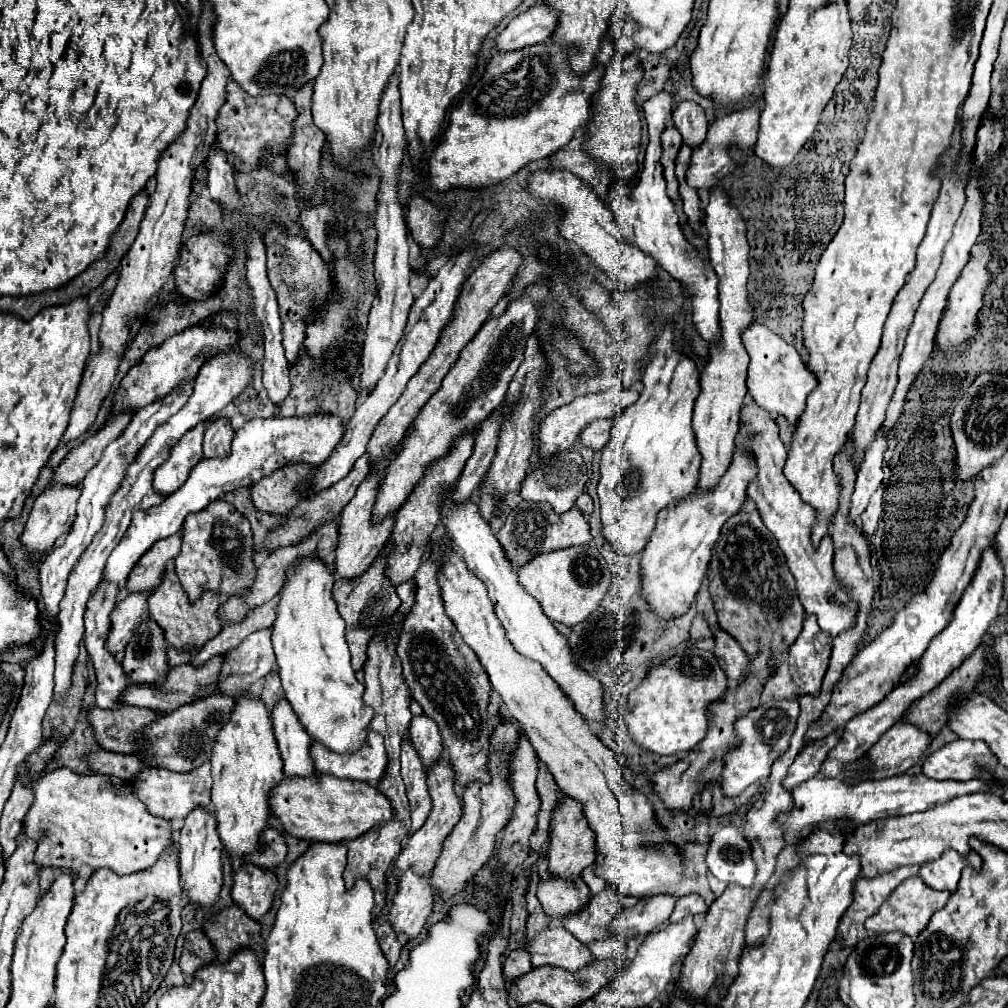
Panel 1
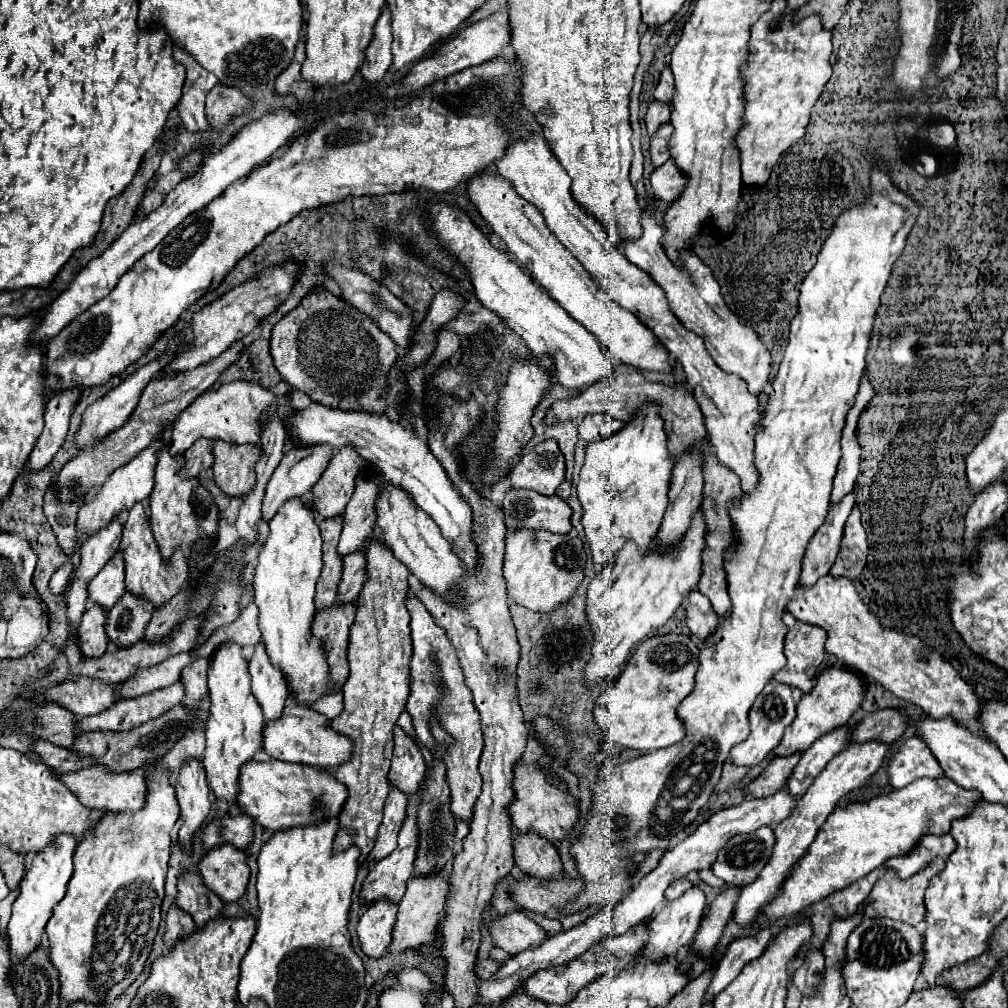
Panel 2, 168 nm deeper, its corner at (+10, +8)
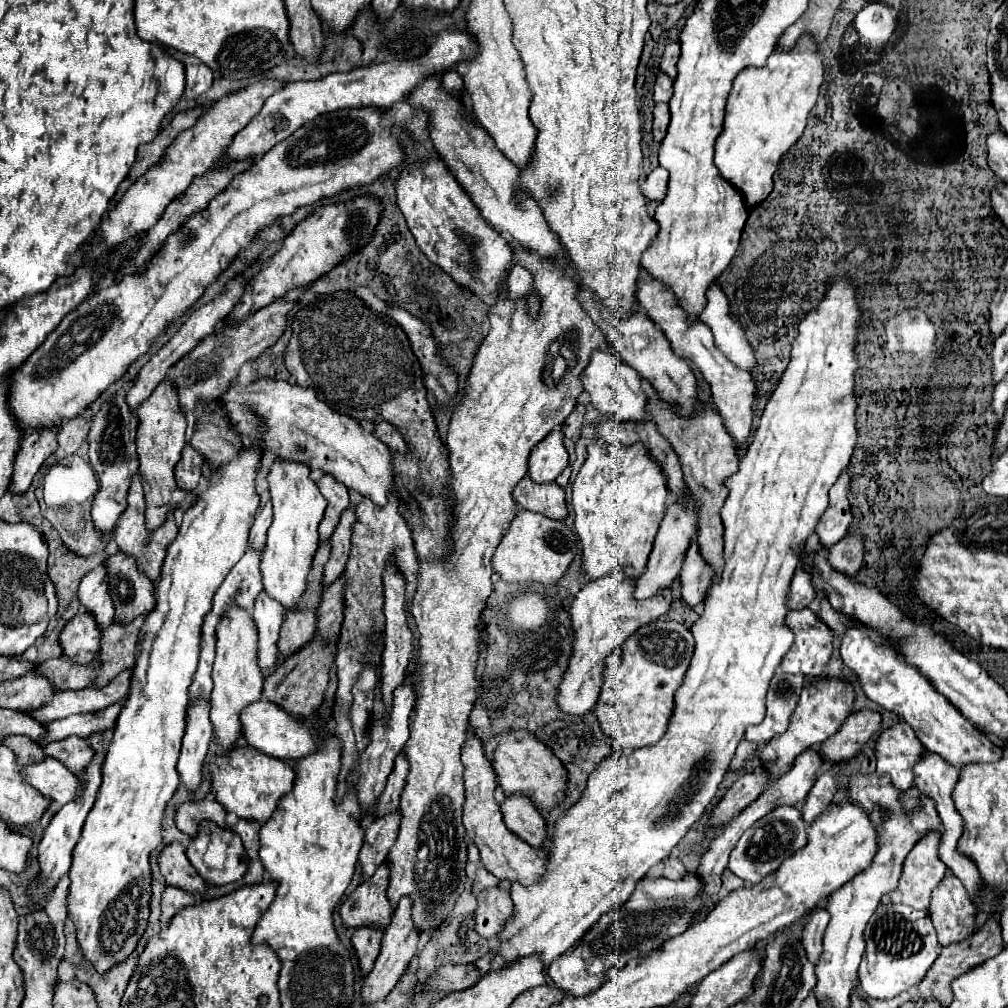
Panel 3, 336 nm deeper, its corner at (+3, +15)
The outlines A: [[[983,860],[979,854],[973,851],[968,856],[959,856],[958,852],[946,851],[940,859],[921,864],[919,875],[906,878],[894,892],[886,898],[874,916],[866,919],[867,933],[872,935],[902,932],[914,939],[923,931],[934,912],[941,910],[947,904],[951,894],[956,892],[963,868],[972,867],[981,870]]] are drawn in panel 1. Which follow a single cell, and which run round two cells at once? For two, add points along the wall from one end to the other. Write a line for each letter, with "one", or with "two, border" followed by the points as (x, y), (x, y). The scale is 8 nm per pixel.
A: two, border (919, 875), (929, 887), (945, 890), (950, 895)

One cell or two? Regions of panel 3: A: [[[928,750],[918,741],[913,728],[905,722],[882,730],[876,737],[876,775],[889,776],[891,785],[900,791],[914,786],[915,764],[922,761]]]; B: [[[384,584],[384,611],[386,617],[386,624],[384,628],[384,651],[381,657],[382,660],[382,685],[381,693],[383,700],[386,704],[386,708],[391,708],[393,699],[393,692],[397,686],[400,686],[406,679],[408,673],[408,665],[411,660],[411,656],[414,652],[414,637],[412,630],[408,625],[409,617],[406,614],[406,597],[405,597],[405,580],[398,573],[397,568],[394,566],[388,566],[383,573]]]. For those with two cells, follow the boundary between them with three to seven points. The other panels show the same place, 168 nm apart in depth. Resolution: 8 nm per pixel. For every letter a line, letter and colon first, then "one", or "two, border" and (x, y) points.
A: one
B: one

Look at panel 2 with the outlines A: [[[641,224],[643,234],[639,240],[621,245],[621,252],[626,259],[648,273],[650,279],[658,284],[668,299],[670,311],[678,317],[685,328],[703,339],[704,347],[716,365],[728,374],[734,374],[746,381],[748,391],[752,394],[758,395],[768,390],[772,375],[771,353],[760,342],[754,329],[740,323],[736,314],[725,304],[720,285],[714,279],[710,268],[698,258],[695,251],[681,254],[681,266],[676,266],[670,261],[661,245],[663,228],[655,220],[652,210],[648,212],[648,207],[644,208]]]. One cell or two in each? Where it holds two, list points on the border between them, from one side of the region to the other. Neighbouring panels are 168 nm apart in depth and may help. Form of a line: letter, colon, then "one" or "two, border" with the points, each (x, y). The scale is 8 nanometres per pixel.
A: one

